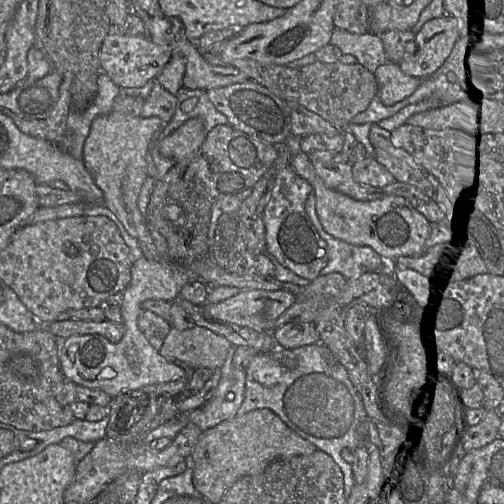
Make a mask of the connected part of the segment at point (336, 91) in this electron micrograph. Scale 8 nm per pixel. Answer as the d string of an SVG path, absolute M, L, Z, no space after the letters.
M203 52L204 59L212 65L232 65L245 73L249 79L268 88L285 101L293 100L315 112L339 129L346 129L351 120L365 111L378 96L375 74L359 63L343 64L340 61L324 63L315 61L302 67L263 64L252 59L239 58L230 64L223 61L221 54Z

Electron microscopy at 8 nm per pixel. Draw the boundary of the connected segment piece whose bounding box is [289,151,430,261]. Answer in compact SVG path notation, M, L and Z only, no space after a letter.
M303 151L293 155L289 165L312 186L320 223L334 238L353 245L369 246L385 261L394 261L399 256L420 256L424 253L424 243L429 237L430 225L426 217L407 199L389 195L379 199L359 201L330 189L317 175L309 155Z

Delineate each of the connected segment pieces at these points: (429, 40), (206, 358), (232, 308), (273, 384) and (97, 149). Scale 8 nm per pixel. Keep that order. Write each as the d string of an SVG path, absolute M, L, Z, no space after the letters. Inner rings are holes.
M445 14L427 21L415 37L415 49L399 64L408 76L425 79L434 74L451 54L460 38L460 22Z
M205 327L178 330L171 328L159 353L169 362L181 360L193 368L221 368L231 343L224 336Z
M242 289L238 294L227 300L216 304L204 304L203 308L205 313L214 320L251 328L255 331L272 332L274 329L278 328L275 327L275 321L285 310L292 306L295 301L296 297L288 291Z
M321 342L291 349L298 358L298 365L289 369L281 364L270 353L257 353L251 358L246 372L245 398L236 415L243 415L254 409L268 408L278 415L281 420L294 432L311 442L317 449L330 455L343 474L345 499L354 485L352 466L341 456L343 448L355 450L368 440L369 421L361 397L349 379L346 369L337 362L329 349Z
M111 112L97 116L91 124L83 148L82 160L95 184L103 192L102 203L121 221L127 232L139 240L151 235L138 207L138 196L147 175L146 155L153 135L162 120L157 116L142 117Z

